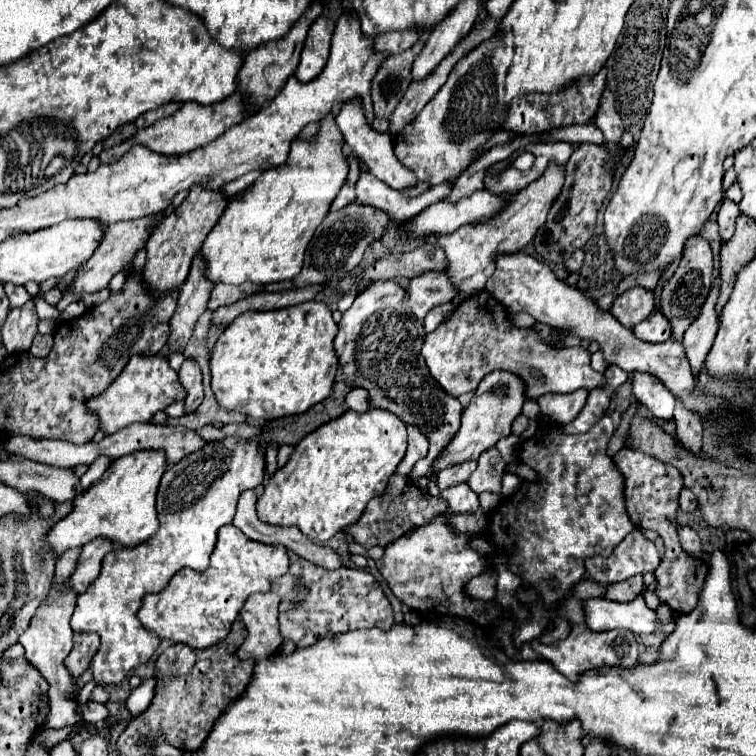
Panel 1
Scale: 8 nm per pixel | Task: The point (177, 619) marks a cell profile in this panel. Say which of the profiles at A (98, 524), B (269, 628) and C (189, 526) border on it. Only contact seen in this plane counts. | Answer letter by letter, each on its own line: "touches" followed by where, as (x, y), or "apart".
A: apart
B: touches (247, 598)
C: touches (171, 578)

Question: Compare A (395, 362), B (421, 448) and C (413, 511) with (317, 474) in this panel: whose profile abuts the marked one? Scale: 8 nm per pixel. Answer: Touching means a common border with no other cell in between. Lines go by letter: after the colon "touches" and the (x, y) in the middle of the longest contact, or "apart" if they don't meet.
A: touches (391, 413)
B: touches (405, 450)
C: touches (369, 502)

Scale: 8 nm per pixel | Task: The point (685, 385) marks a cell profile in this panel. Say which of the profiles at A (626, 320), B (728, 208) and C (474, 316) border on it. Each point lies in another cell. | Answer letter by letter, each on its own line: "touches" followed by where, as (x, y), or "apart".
A: touches (618, 321)
B: apart
C: touches (504, 305)

